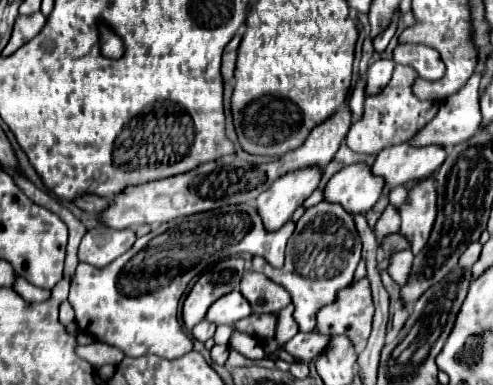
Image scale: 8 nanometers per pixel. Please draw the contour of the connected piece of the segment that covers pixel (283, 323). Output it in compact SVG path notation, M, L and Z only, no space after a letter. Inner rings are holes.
M288 305L288 307L284 307L284 309L280 311L280 315L278 315L276 343L278 343L280 349L282 349L282 347L284 347L284 345L298 333L298 325L296 325L294 319L292 319L292 311L294 311L294 307Z

